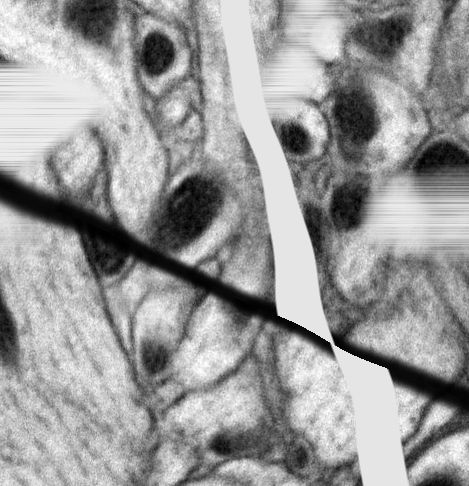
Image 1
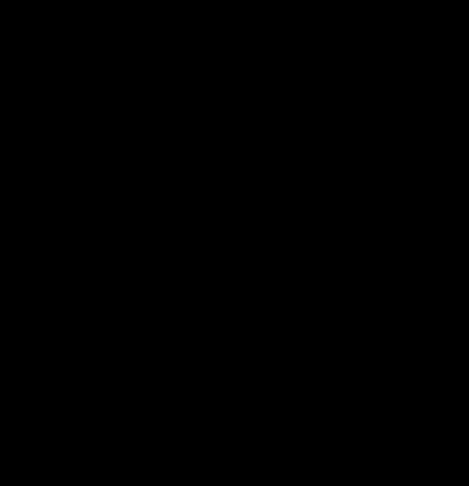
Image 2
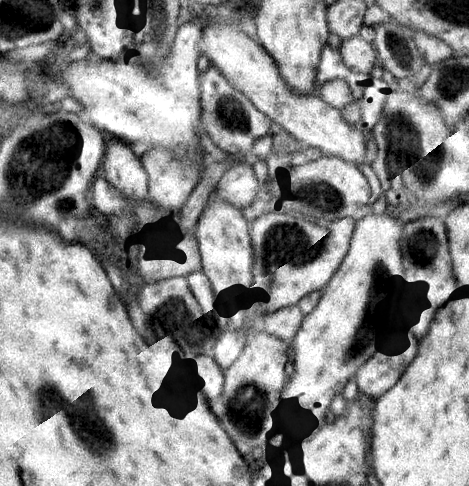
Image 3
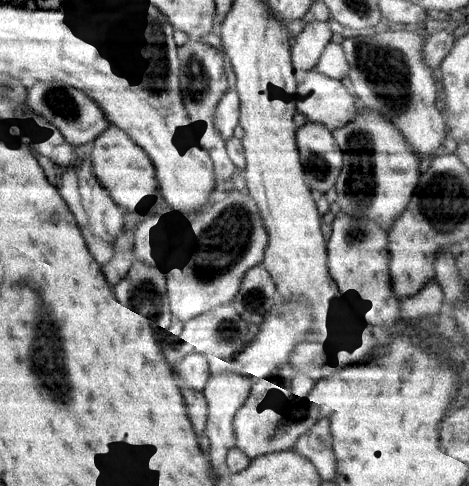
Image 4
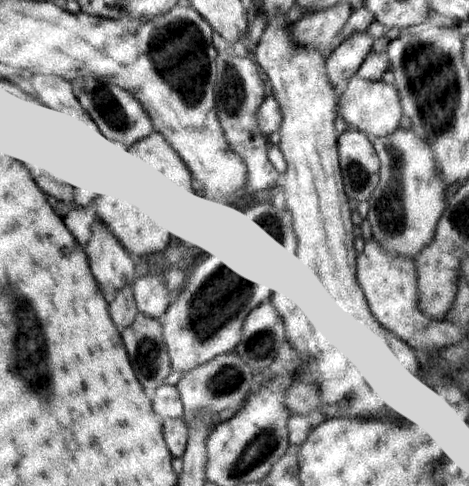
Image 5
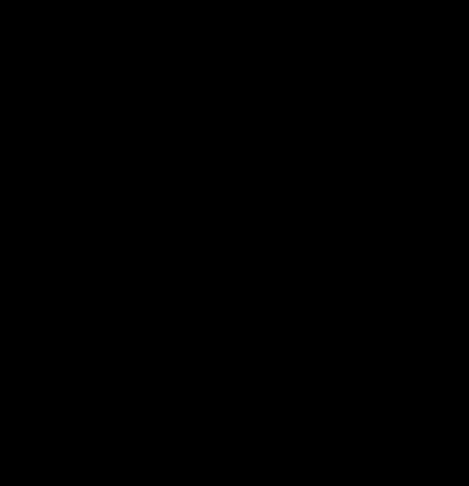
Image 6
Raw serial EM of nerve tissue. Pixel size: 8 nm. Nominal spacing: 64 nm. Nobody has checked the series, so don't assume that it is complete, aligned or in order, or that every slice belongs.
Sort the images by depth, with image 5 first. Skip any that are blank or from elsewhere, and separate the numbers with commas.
5, 4, 1, 3

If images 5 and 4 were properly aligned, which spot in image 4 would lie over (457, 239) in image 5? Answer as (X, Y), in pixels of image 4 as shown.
(426, 224)

